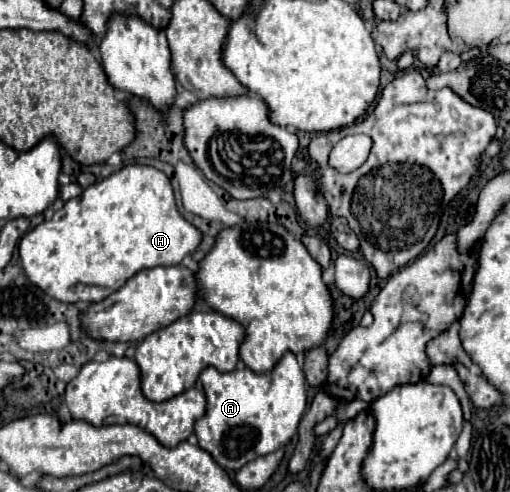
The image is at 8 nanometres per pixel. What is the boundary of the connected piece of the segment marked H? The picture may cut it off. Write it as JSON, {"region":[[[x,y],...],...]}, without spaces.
{"region":[[[127,165],[123,167],[121,171],[109,175],[107,179],[87,187],[79,197],[75,199],[69,199],[59,211],[55,211],[53,219],[51,221],[45,221],[41,225],[37,225],[31,233],[23,235],[21,243],[19,243],[19,255],[21,255],[21,263],[23,263],[23,269],[25,269],[25,275],[31,279],[31,283],[35,283],[39,289],[47,291],[47,295],[59,299],[59,301],[65,301],[65,303],[79,303],[79,301],[85,301],[85,303],[99,303],[103,299],[107,299],[107,295],[115,293],[119,287],[123,287],[123,283],[127,283],[127,279],[131,279],[135,273],[143,271],[143,269],[151,269],[151,267],[159,267],[159,265],[179,265],[183,261],[183,257],[191,255],[199,245],[201,245],[201,231],[191,225],[177,209],[175,209],[175,199],[173,199],[173,187],[171,187],[171,181],[169,177],[155,169],[155,167],[149,167],[149,165]]]}

